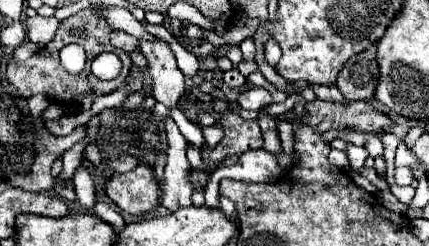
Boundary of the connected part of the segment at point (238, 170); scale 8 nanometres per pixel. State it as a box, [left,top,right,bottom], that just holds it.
[205,121,295,209]

